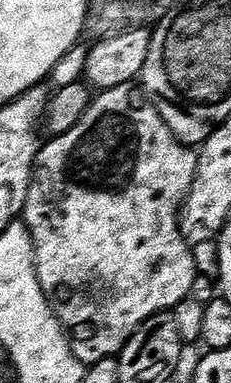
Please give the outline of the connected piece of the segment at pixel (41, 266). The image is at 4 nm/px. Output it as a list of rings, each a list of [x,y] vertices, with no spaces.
[[[134,82],[113,85],[102,88],[99,95],[90,100],[85,113],[73,125],[73,129],[65,129],[65,133],[50,136],[40,146],[35,165],[31,168],[31,184],[27,190],[26,206],[39,207],[25,222],[31,233],[32,244],[37,248],[35,256],[35,269],[39,272],[42,282],[46,284],[47,301],[51,304],[59,322],[63,324],[63,330],[67,332],[67,339],[71,342],[73,353],[84,365],[90,365],[118,356],[119,351],[125,345],[125,341],[153,313],[158,311],[170,311],[179,302],[190,296],[190,286],[197,274],[191,247],[183,240],[179,232],[179,213],[181,204],[187,198],[187,190],[195,176],[196,152],[186,143],[180,143],[172,131],[165,125],[165,121],[157,113],[157,109],[147,98],[142,86]]]

